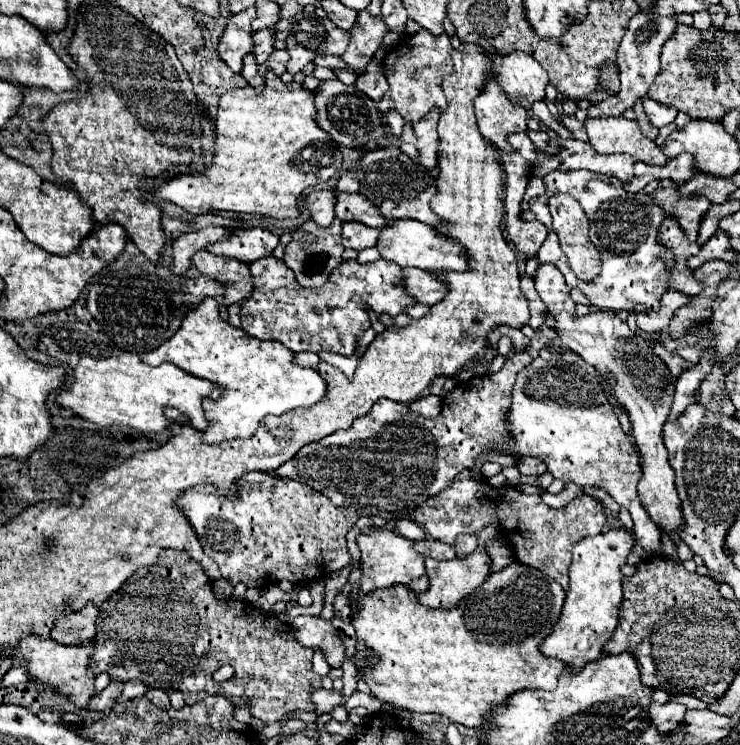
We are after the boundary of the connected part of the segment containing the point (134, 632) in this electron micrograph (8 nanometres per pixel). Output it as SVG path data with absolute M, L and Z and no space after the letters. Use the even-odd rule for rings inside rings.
M164 549L152 569L136 571L108 601L100 605L96 619L96 651L92 655L94 675L106 671L110 679L140 679L154 689L180 689L184 701L194 705L202 695L226 695L236 707L252 701L252 715L264 723L280 721L288 711L314 711L310 693L322 687L322 677L312 669L312 649L296 641L292 629L272 613L262 613L246 601L216 601L210 579L198 561L188 553ZM222 665L232 665L236 675L228 683L214 683L212 673Z

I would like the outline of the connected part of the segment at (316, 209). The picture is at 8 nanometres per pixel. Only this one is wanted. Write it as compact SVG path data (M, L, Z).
M328 189L328 191L312 191L306 199L304 205L308 207L312 219L320 225L320 227L328 227L334 221L334 203L336 203L336 189Z

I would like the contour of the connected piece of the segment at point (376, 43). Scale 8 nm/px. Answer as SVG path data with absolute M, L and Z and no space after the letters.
M366 9L360 11L356 25L350 31L350 45L342 59L356 71L364 71L372 55L384 41L388 29L384 27L380 15L370 15Z

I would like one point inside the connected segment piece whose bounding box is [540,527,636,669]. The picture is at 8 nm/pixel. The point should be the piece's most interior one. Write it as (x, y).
(591, 612)

